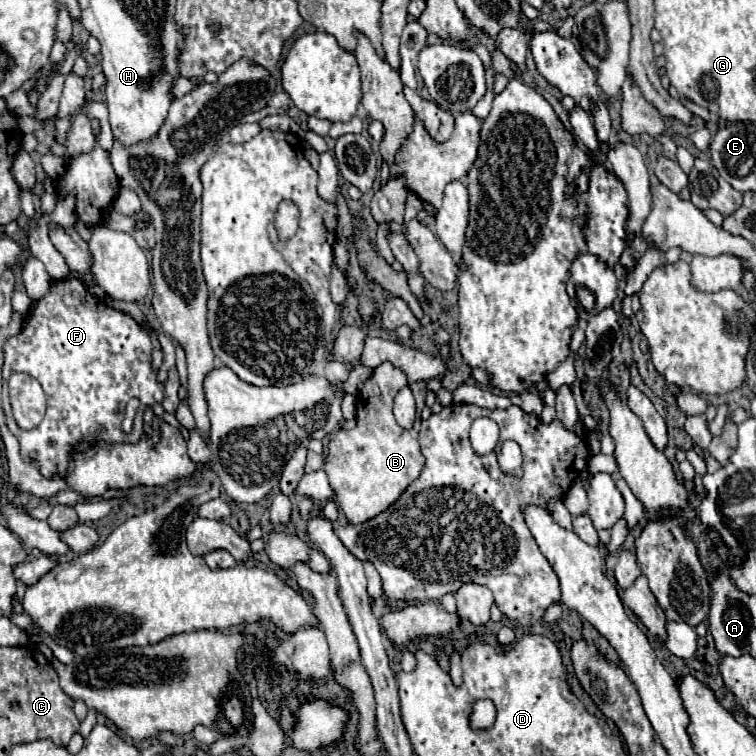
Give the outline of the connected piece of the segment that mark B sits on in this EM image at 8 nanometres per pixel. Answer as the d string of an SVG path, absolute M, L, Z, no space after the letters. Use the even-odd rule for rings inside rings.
M383 363L373 371L373 377L365 383L357 397L357 427L351 431L337 431L329 441L329 455L325 457L325 473L335 489L337 505L349 519L349 523L365 523L383 513L403 491L421 475L425 459L421 455L417 433L421 427L419 413L425 407L425 381L411 385L416 403L416 419L413 429L401 429L393 415L393 397L407 385L407 377L391 363Z

